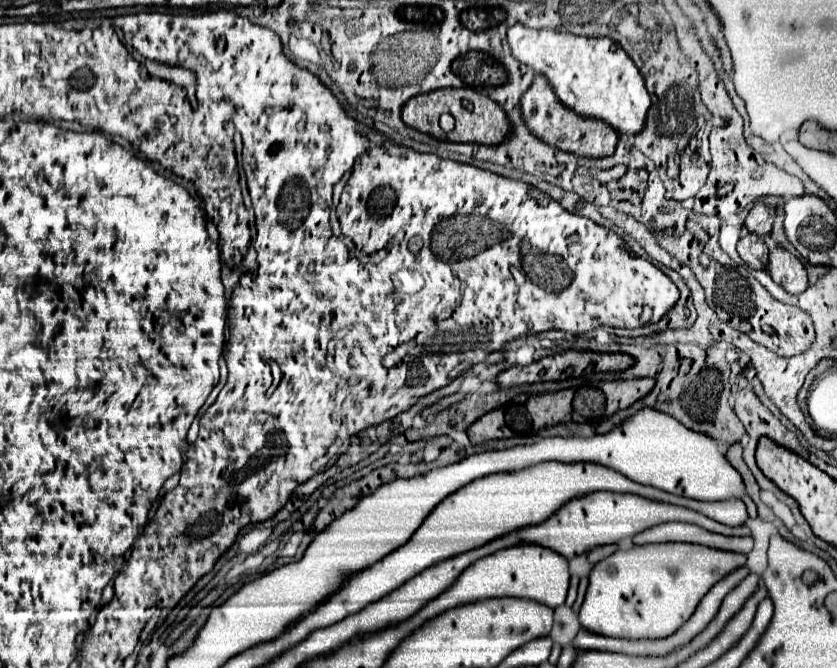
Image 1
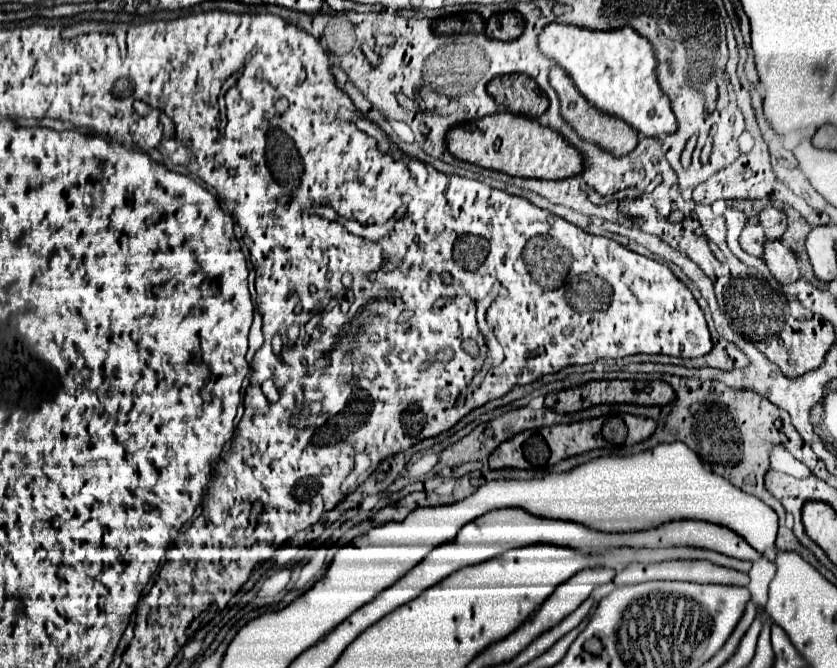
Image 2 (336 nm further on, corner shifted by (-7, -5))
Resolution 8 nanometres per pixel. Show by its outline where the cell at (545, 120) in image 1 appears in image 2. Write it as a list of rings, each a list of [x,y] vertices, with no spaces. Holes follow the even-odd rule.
[[[552,66],[550,70],[550,84],[552,88],[558,92],[558,98],[560,98],[560,114],[562,118],[578,132],[578,136],[586,142],[594,142],[596,146],[604,148],[608,154],[620,158],[620,156],[626,156],[630,154],[636,144],[638,144],[638,132],[624,122],[620,118],[614,118],[614,116],[608,116],[608,114],[602,114],[600,110],[596,110],[594,106],[590,106],[586,102],[586,98],[578,92],[578,88],[574,86],[574,82],[570,80],[570,76],[560,68],[560,66]]]

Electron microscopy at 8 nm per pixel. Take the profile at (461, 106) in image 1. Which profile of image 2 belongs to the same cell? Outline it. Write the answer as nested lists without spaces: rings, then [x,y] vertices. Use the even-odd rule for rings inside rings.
[[[494,112],[490,116],[474,120],[472,124],[456,124],[446,134],[446,148],[452,156],[482,166],[490,170],[498,170],[510,176],[524,176],[524,178],[544,178],[544,180],[558,180],[570,178],[582,170],[582,156],[576,152],[566,140],[550,128],[540,126],[540,122],[516,116],[510,112]],[[500,138],[500,148],[494,148],[494,140]]]

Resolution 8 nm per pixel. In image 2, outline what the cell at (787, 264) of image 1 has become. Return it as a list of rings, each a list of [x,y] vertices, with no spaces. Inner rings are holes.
[[[768,240],[764,246],[764,262],[780,284],[792,284],[800,278],[796,256],[780,240]]]

